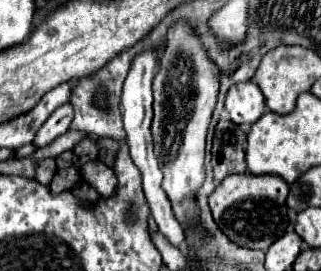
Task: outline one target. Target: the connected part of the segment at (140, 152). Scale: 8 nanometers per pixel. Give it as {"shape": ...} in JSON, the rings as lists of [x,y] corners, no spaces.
{"shape":[[[144,51],[140,53],[134,61],[132,61],[132,69],[124,81],[124,89],[122,89],[122,117],[124,117],[124,131],[126,131],[126,143],[130,147],[130,157],[134,161],[134,165],[140,169],[142,173],[142,187],[144,187],[144,195],[148,199],[152,217],[158,225],[158,231],[174,245],[178,247],[180,241],[184,239],[184,229],[182,225],[174,219],[172,215],[172,207],[170,201],[166,197],[166,193],[162,191],[160,183],[162,183],[162,171],[158,167],[158,161],[152,153],[152,135],[150,135],[150,123],[152,123],[152,79],[156,75],[158,63],[156,63],[156,55],[154,51]]]}

